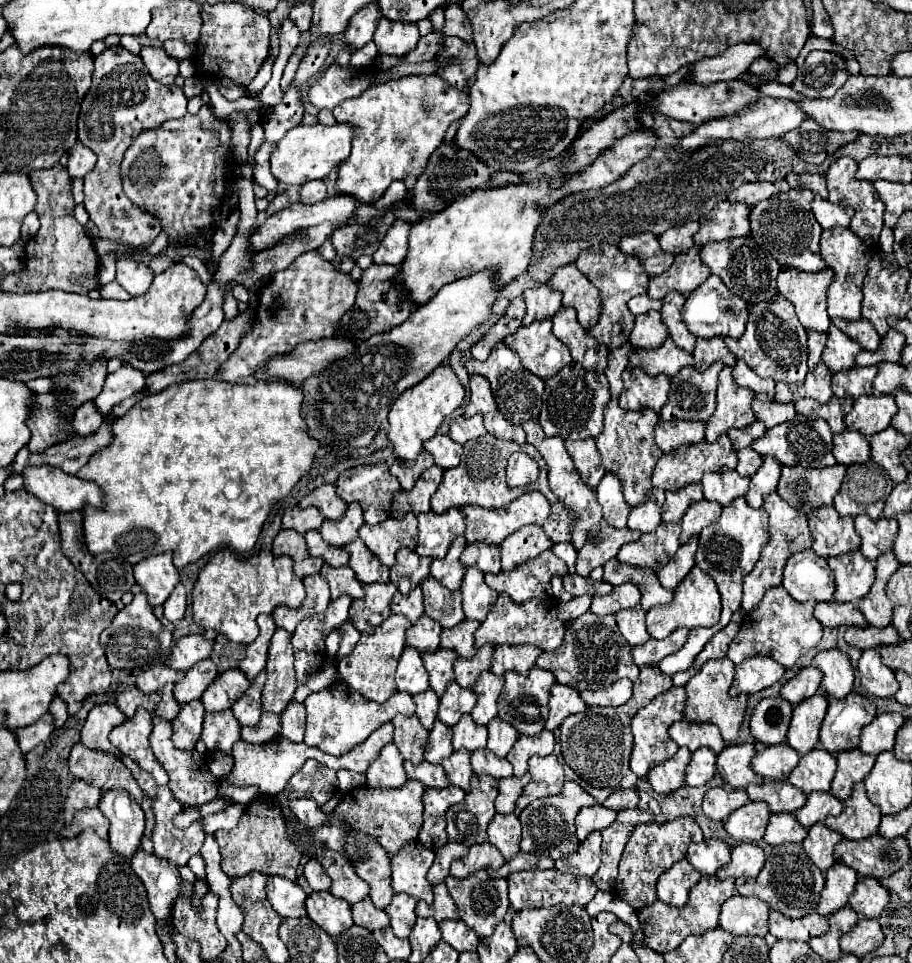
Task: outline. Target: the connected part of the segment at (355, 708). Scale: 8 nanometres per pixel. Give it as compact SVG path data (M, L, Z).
M335 682L329 688L309 694L305 700L305 710L307 710L307 728L305 728L305 744L321 748L327 754L341 756L349 750L353 750L357 744L361 744L373 730L379 726L391 722L395 714L405 714L413 716L415 706L413 698L405 692L395 692L387 702L371 702L357 694L351 686L345 686L345 682Z

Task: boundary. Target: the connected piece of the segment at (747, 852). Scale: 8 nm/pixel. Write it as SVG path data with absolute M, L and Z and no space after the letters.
M739 844L731 850L731 862L721 870L719 878L753 878L761 872L761 866L765 864L763 848L755 844Z

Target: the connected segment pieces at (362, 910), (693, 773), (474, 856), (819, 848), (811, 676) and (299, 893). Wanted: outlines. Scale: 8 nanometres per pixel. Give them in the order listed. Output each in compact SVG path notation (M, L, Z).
M369 898L353 904L351 912L353 912L355 924L359 924L359 926L363 926L367 930L377 930L377 928L389 926L389 916L385 914L385 910L375 908Z
M699 748L697 752L693 752L685 782L689 786L707 784L715 776L715 760L717 760L717 756L709 748Z
M489 842L485 844L475 844L469 848L469 854L461 860L455 860L451 864L451 874L455 878L467 878L469 874L475 874L477 870L493 870L497 866L503 866L505 860L499 854L499 850L495 846L491 846Z
M817 824L809 828L807 838L803 840L803 850L819 866L819 870L825 872L835 864L833 852L841 840L843 836L839 832L827 828L825 824Z
M807 666L781 688L781 696L795 706L795 704L807 700L809 696L813 696L819 690L821 678L823 676L815 666Z
M271 876L267 880L265 890L267 890L267 898L269 898L271 906L275 908L275 912L281 918L307 916L307 910L305 910L307 894L297 882L291 882L281 876Z

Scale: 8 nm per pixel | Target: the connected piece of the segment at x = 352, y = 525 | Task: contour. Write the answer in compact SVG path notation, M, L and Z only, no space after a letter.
M357 502L347 506L347 512L343 514L343 518L339 520L323 520L319 534L323 536L325 542L333 544L333 546L345 546L347 542L357 538L357 530L363 524L363 512L361 506L357 506Z

